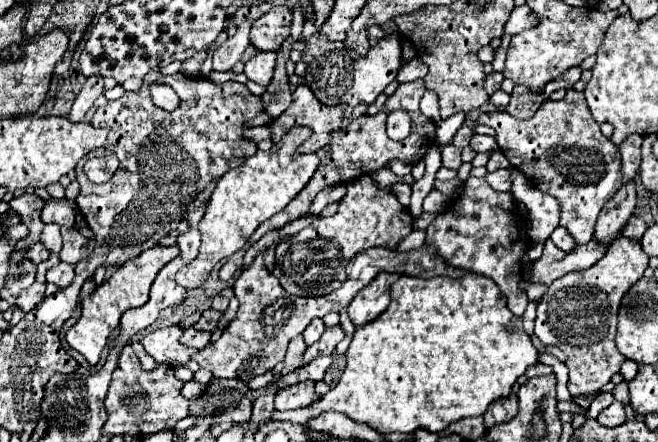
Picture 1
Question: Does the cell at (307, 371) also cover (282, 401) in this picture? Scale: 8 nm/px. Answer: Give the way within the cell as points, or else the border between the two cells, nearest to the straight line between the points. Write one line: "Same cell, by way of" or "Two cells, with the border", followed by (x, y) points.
Two cells, with the border (275, 394), (277, 394), (281, 389), (287, 388), (289, 385), (296, 385), (306, 380), (313, 380), (314, 382)

